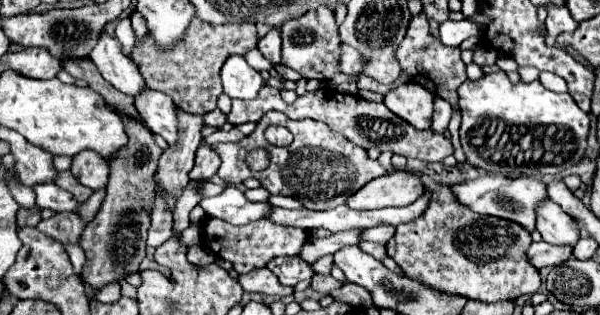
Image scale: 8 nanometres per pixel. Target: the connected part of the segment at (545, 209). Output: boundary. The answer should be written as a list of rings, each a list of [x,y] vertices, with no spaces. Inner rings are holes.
[[[548,197],[536,205],[536,229],[540,231],[542,239],[552,245],[576,245],[578,243],[578,225],[576,221],[566,215],[554,201]]]

